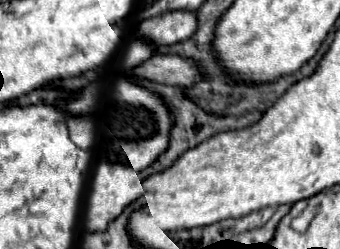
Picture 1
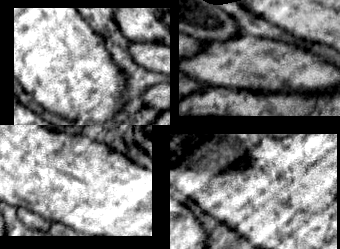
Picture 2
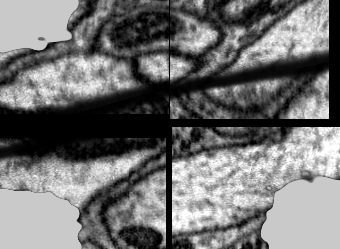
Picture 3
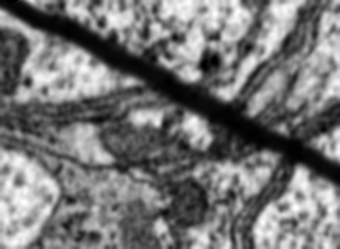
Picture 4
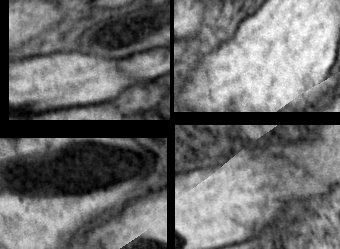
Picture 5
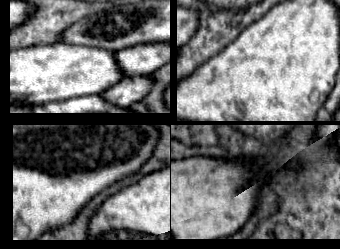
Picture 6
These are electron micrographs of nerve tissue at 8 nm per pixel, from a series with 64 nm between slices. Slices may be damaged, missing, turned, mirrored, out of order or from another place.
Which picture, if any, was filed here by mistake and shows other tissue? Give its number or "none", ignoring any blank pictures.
4

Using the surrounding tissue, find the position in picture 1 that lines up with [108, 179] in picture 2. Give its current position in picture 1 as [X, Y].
[187, 176]

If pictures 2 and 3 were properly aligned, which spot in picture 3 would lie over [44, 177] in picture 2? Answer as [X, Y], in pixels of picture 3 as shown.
[275, 178]

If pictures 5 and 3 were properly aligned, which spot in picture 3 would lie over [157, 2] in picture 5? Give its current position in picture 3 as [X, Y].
[160, 3]

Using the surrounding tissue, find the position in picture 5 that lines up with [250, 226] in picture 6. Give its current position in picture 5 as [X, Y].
[256, 233]

